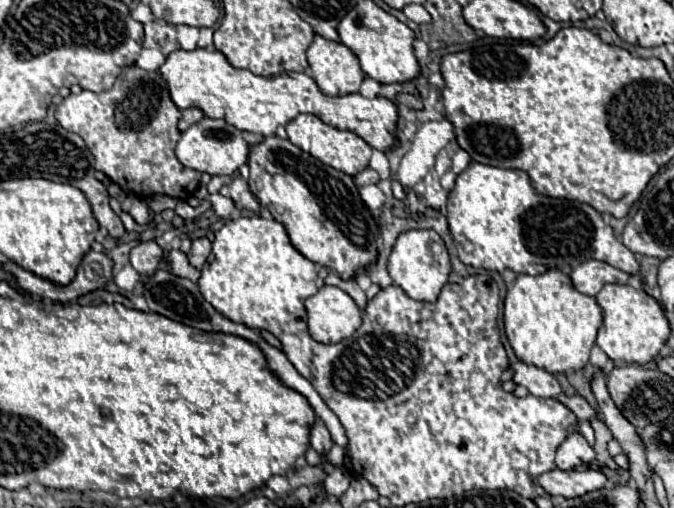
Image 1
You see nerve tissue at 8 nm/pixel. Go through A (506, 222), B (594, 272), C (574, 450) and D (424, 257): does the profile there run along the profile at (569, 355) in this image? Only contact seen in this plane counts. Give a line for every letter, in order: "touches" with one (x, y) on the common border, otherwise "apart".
A: touches (544, 271)
B: touches (577, 289)
C: apart
D: apart

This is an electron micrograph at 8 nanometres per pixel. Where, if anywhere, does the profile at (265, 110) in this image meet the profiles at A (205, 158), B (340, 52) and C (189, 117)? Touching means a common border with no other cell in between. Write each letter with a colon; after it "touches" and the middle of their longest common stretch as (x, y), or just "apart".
A: touches (225, 121)
B: touches (326, 93)
C: touches (194, 107)

